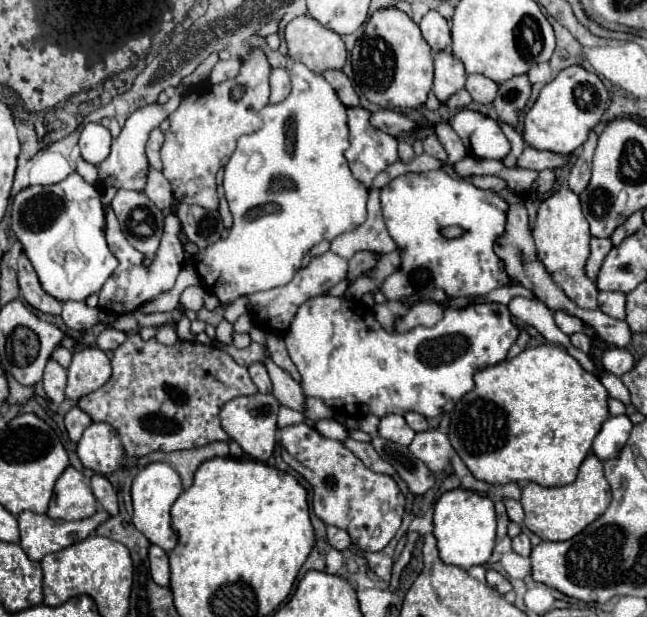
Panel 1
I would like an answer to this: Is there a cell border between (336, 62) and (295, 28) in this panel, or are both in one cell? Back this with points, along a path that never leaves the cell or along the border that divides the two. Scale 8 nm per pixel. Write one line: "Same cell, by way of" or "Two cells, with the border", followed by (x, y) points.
Same cell, by way of (315, 47)

